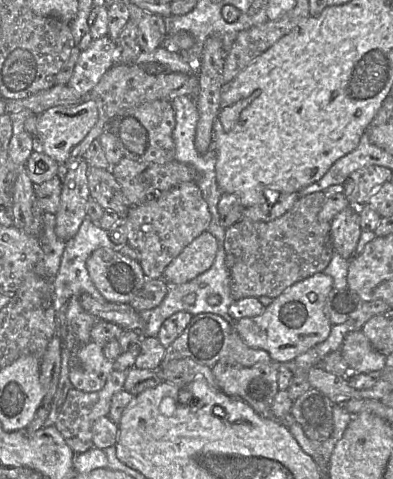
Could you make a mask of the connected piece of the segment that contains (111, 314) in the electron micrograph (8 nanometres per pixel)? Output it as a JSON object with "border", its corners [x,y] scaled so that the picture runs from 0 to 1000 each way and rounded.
{"border":[[[224,612],[204,618],[206,639],[247,666],[285,672],[313,689],[361,693],[366,672],[356,653],[336,639],[313,633],[254,630]]]}

